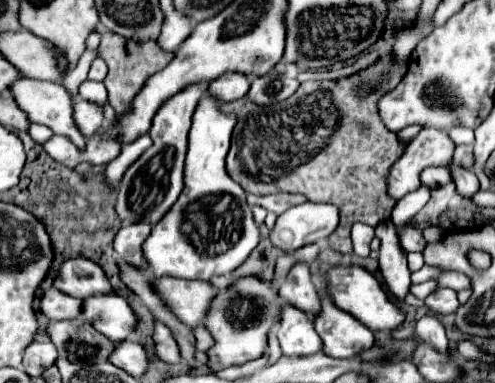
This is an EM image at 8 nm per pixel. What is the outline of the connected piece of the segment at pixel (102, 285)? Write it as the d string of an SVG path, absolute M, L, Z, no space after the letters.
M86 257L64 261L58 277L54 279L54 287L78 299L108 295L114 291L102 267Z

